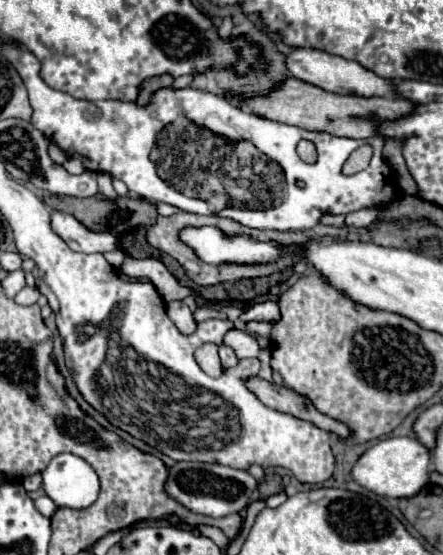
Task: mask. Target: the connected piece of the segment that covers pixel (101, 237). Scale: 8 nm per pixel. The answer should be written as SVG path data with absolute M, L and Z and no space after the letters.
M51 212L53 230L67 242L67 246L75 252L95 254L95 252L109 252L117 250L119 242L109 232L91 232L81 222L77 222L71 214Z

